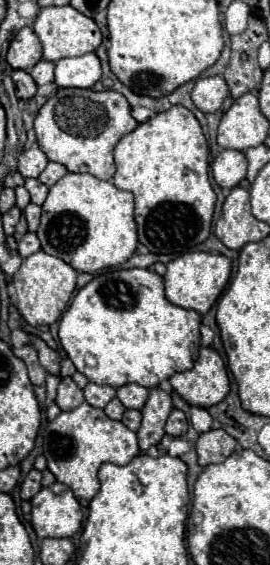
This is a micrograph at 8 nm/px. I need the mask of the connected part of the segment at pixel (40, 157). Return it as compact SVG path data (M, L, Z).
M32 146L20 154L18 172L24 178L38 178L42 174L42 170L46 168L46 164L48 164L46 154L38 146Z

